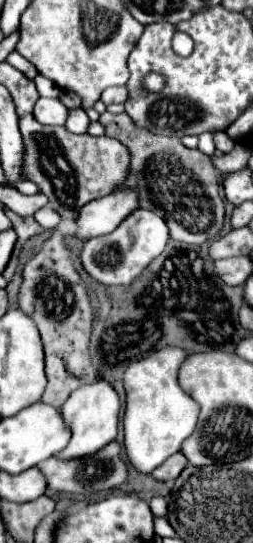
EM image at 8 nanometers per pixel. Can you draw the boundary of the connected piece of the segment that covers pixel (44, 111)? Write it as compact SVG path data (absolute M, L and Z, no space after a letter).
M41 97L35 103L33 115L41 125L63 125L67 119L67 107L59 99Z

